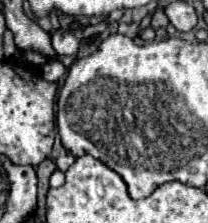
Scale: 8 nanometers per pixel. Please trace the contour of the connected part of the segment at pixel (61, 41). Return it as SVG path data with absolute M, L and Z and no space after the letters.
M55 32L51 36L51 42L53 42L53 48L57 54L75 56L79 52L79 40L71 32Z

